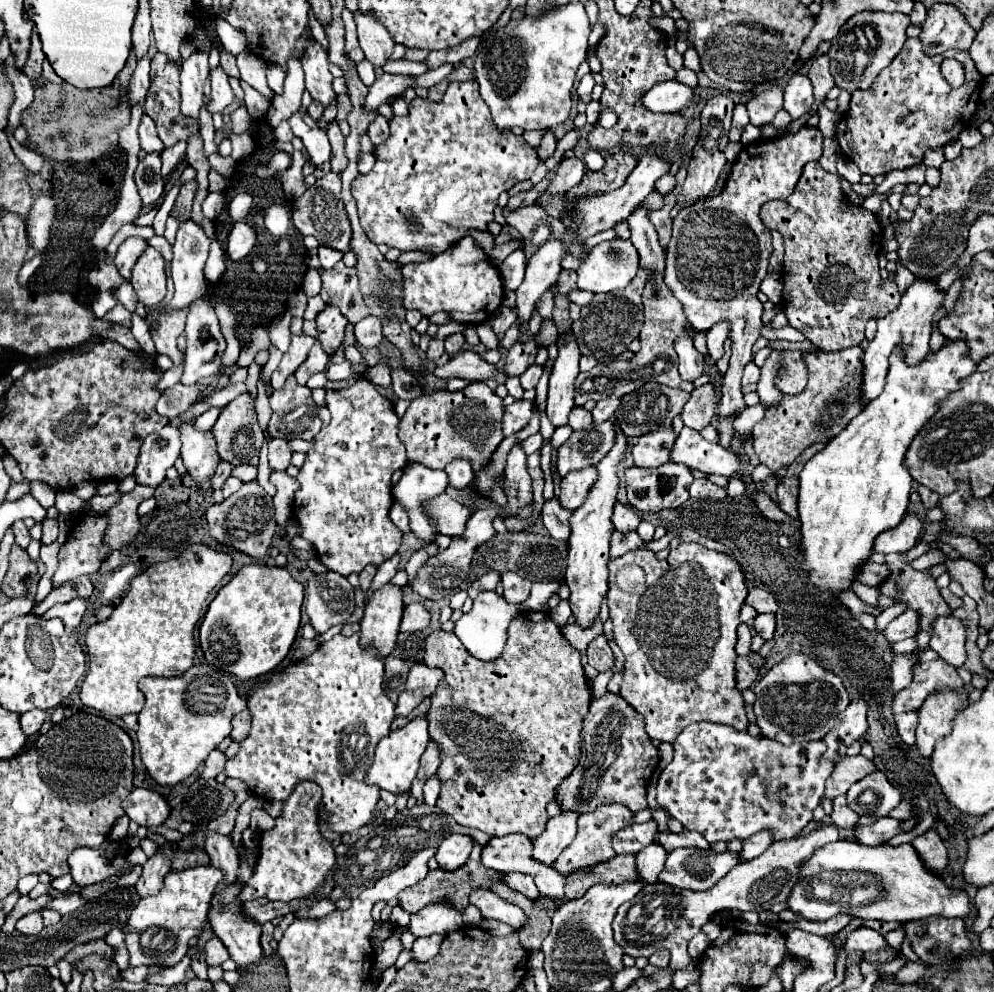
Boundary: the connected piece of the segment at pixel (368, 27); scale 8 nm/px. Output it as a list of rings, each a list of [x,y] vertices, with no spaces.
[[[356,13],[354,19],[358,25],[358,41],[362,51],[366,53],[366,59],[374,67],[384,67],[384,63],[390,59],[394,51],[392,37],[372,15]]]

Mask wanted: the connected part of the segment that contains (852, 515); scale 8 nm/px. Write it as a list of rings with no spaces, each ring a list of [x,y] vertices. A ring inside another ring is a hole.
[[[946,341],[940,351],[930,351],[920,365],[910,367],[904,361],[902,347],[894,347],[894,355],[890,355],[890,371],[886,377],[886,387],[882,395],[872,399],[864,411],[854,417],[848,427],[834,437],[822,451],[818,451],[800,473],[800,495],[798,495],[798,513],[802,523],[802,539],[800,551],[806,557],[804,569],[808,569],[812,583],[822,591],[838,593],[850,587],[858,565],[870,559],[872,543],[878,533],[896,527],[908,513],[910,507],[910,487],[912,477],[910,469],[904,465],[906,451],[918,435],[918,429],[936,413],[940,403],[958,391],[960,381],[976,371],[974,359],[970,359],[970,347],[966,341]]]

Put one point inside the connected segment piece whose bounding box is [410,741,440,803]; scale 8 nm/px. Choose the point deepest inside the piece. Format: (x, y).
(431, 758)

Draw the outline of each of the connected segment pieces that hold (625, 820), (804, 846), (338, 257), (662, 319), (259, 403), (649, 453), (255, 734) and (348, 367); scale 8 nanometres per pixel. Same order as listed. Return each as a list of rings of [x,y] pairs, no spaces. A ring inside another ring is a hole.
[[[610,803],[610,805],[602,805],[598,807],[596,811],[592,813],[586,813],[586,815],[580,815],[578,819],[578,835],[576,839],[570,843],[570,847],[566,851],[562,851],[562,855],[554,861],[554,869],[562,875],[566,873],[572,873],[580,867],[586,867],[586,865],[598,865],[598,863],[604,863],[604,861],[610,861],[614,859],[614,847],[610,847],[610,843],[614,843],[614,835],[622,829],[622,827],[628,827],[634,823],[634,811],[630,811],[628,807],[622,807],[620,803]]]
[[[822,825],[800,839],[774,841],[764,855],[734,867],[720,883],[708,891],[686,891],[678,887],[666,887],[666,883],[644,883],[642,891],[632,901],[626,901],[614,919],[614,939],[632,957],[648,957],[650,947],[668,947],[672,953],[672,967],[686,969],[694,959],[688,955],[688,941],[700,931],[712,913],[724,909],[738,911],[768,911],[774,903],[788,899],[790,891],[798,883],[800,865],[814,855],[820,847],[838,841],[838,829],[834,825]]]
[[[320,247],[320,249],[318,249],[318,257],[320,257],[322,269],[330,269],[330,267],[334,267],[338,261],[342,261],[344,253],[334,251],[334,249],[330,249],[330,247]]]
[[[656,275],[654,283],[652,281],[646,283],[646,289],[642,293],[642,301],[644,301],[644,323],[639,335],[640,351],[630,361],[610,361],[602,369],[602,373],[598,373],[598,375],[608,377],[614,383],[586,383],[586,375],[580,373],[578,379],[576,379],[576,401],[578,401],[578,405],[584,405],[588,399],[600,401],[600,399],[606,399],[610,395],[620,399],[620,397],[632,393],[634,389],[642,387],[648,381],[664,383],[668,387],[684,387],[684,389],[692,391],[694,385],[686,383],[678,373],[678,357],[676,357],[676,351],[674,351],[674,339],[682,331],[686,331],[686,327],[692,329],[684,311],[682,311],[682,305],[676,301],[676,297],[664,285],[662,275]],[[622,371],[628,371],[628,373],[622,373]]]
[[[260,367],[259,379],[257,383],[257,397],[255,398],[255,409],[258,415],[260,428],[262,429],[267,441],[269,442],[272,440],[272,437],[270,437],[270,434],[268,433],[268,425],[272,410],[269,406],[269,398],[266,395],[264,383],[261,380],[262,370],[263,367]]]
[[[658,427],[652,433],[640,435],[632,445],[632,457],[636,467],[652,469],[670,461],[670,447],[678,435],[672,427]]]
[[[360,633],[350,637],[334,635],[322,643],[310,657],[286,667],[282,673],[272,675],[264,687],[256,689],[248,697],[248,709],[252,711],[250,735],[240,743],[236,757],[228,759],[226,775],[244,781],[250,791],[262,799],[284,801],[294,789],[296,781],[310,779],[320,785],[322,801],[320,811],[328,811],[324,825],[336,833],[354,833],[372,821],[374,807],[380,799],[380,787],[370,787],[364,781],[370,763],[374,761],[374,749],[378,741],[390,733],[394,719],[394,703],[382,689],[384,661],[376,647],[362,647]]]
[[[344,361],[340,365],[328,365],[326,367],[326,375],[330,381],[346,381],[350,377],[354,377],[354,365],[350,361]]]

